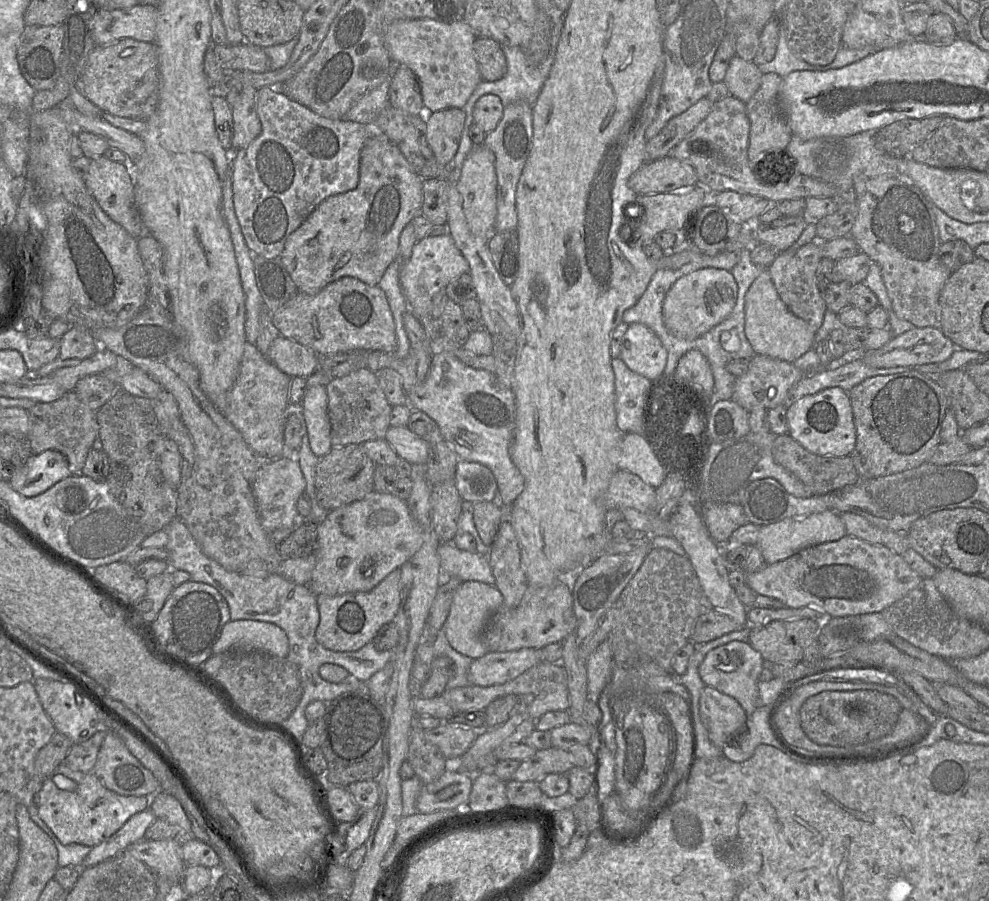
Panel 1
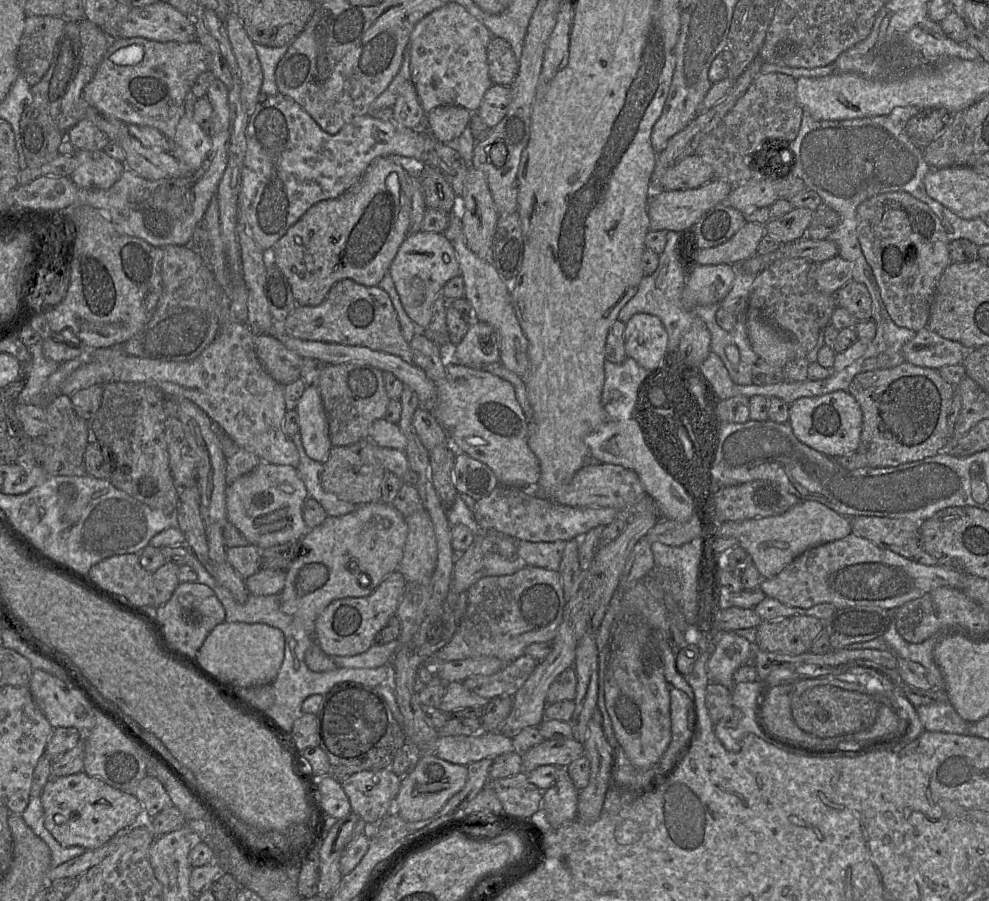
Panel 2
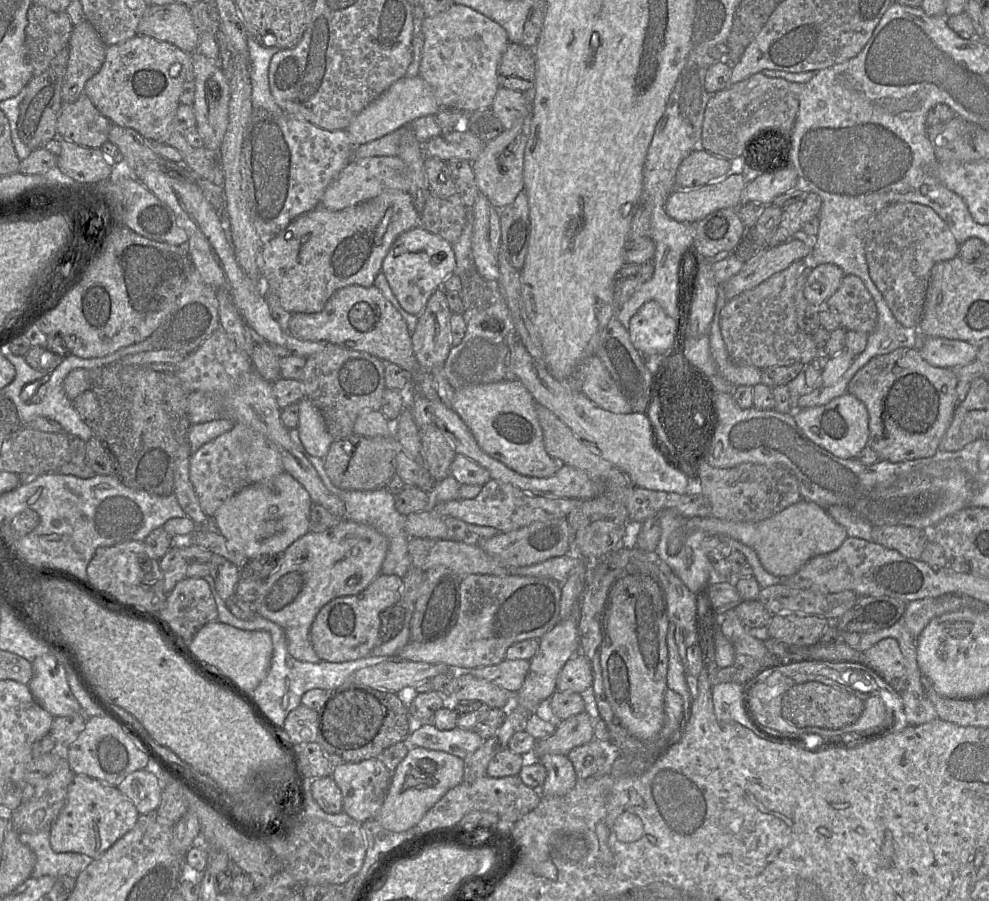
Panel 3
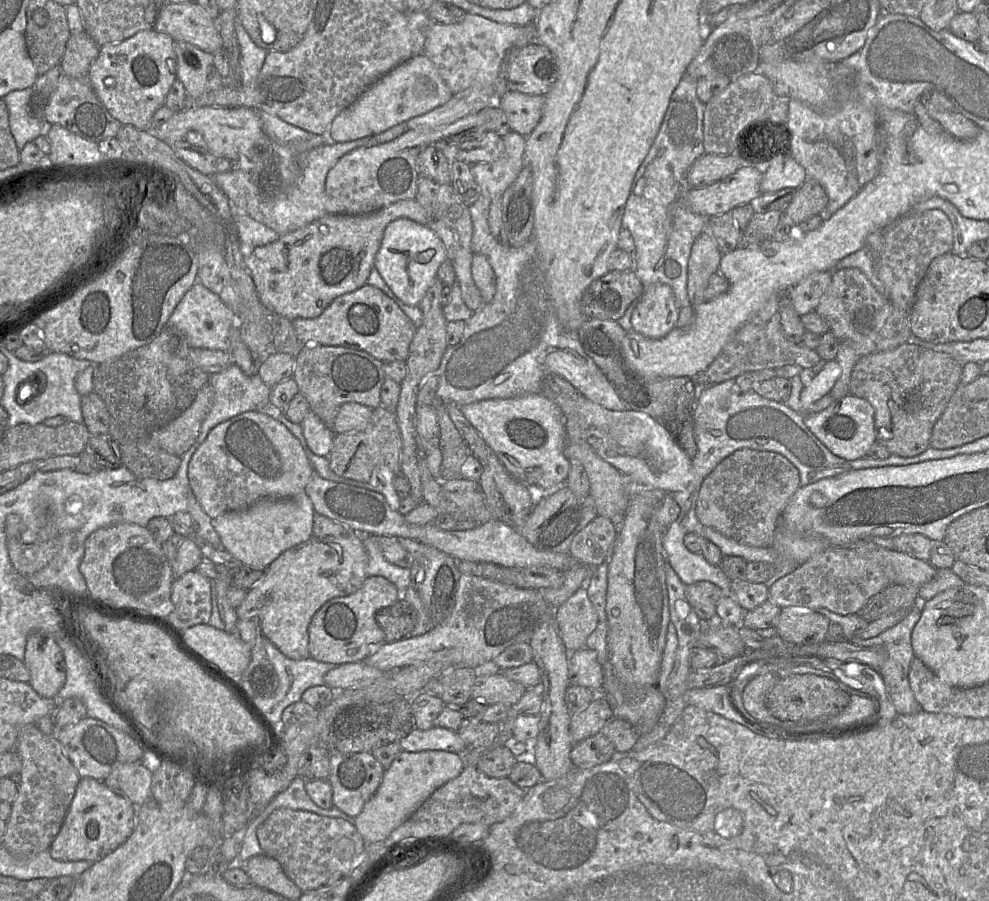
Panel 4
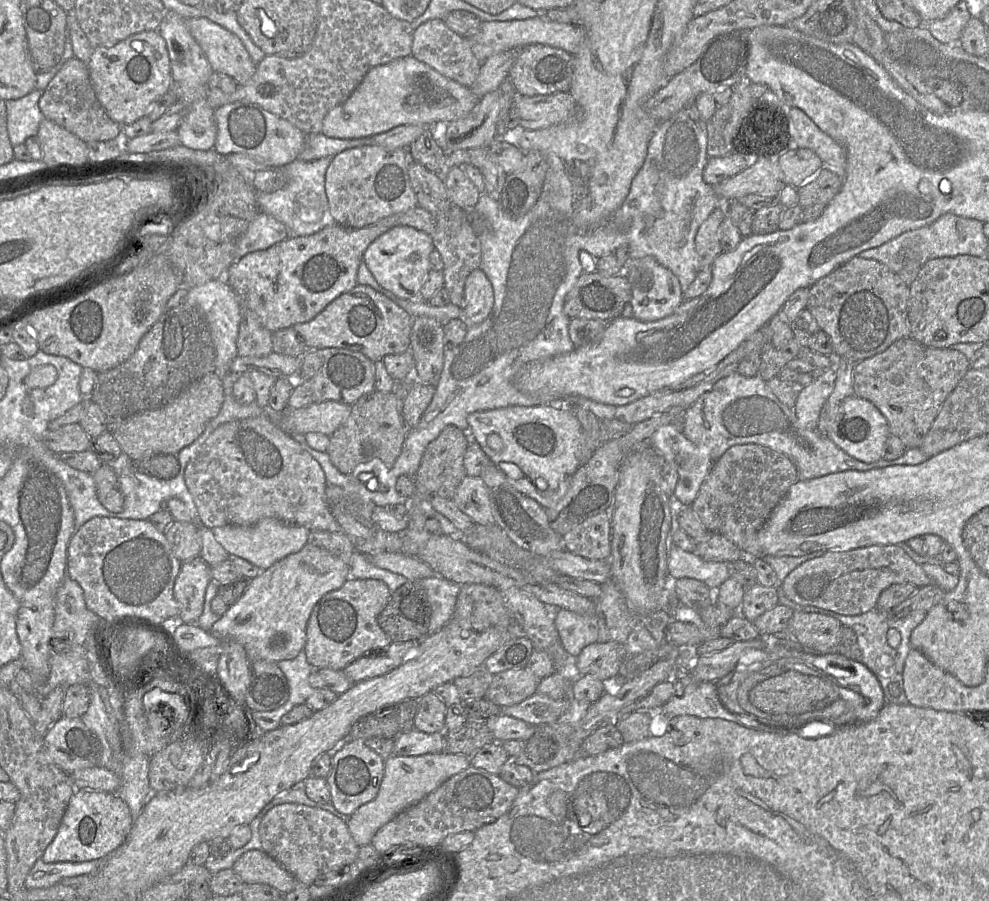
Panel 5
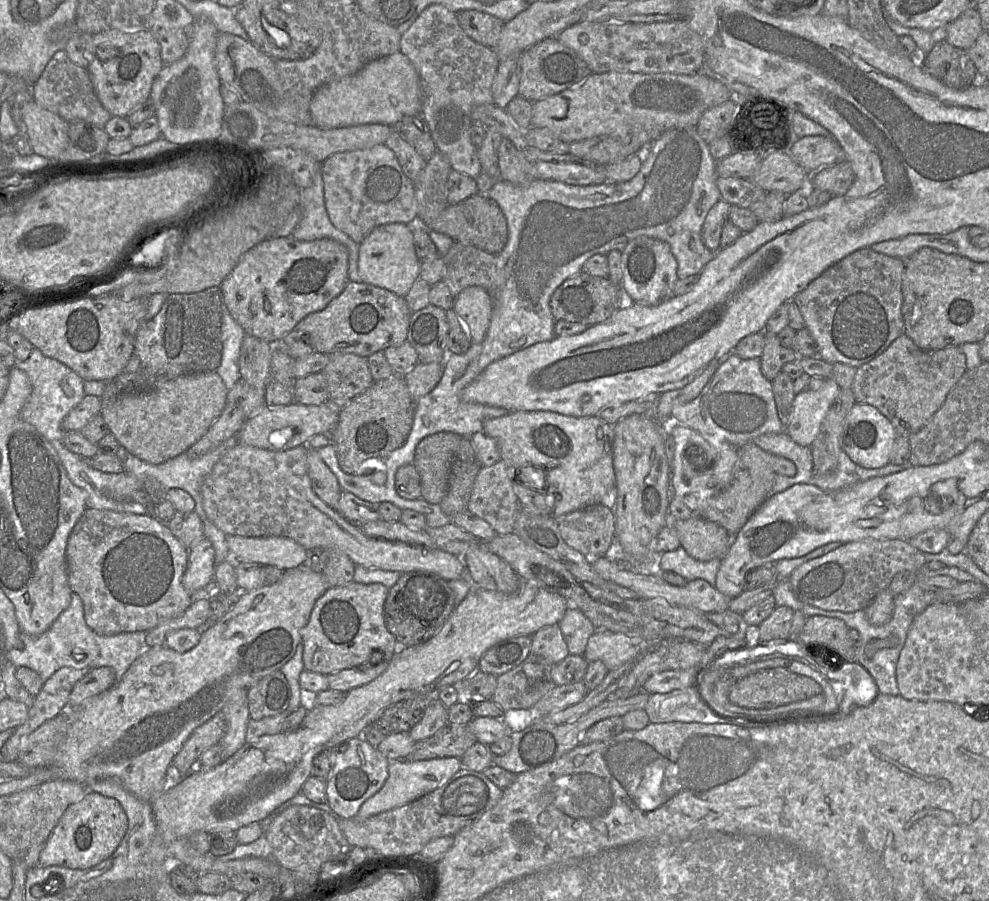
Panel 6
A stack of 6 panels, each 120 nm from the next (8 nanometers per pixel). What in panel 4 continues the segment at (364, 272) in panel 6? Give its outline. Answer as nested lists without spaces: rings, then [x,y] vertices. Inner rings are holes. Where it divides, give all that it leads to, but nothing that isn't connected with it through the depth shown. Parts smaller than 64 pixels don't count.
[[[398,218],[384,230],[374,267],[397,298],[406,305],[418,306],[437,277],[438,268],[446,260],[443,242],[427,225],[418,224],[409,218]]]

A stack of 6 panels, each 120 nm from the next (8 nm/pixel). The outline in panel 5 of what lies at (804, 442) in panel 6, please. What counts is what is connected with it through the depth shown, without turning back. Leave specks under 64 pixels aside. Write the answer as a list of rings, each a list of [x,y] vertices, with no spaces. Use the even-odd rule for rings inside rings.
[[[830,367],[800,391],[794,411],[801,426],[817,429],[821,409],[834,390],[836,379],[836,370]]]

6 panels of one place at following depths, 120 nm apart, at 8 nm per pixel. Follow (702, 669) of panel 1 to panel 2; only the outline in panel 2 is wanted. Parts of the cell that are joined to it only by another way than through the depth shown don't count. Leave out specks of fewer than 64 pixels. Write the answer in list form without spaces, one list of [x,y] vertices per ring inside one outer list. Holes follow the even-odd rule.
[[[732,631],[719,634],[719,640],[707,661],[709,683],[732,689],[735,671],[752,661],[754,647],[754,644]]]

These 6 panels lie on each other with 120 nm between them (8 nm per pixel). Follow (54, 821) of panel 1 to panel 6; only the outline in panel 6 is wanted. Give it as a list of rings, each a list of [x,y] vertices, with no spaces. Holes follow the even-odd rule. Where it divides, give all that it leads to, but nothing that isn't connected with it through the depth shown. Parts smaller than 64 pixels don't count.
[[[88,790],[80,801],[70,805],[63,813],[44,844],[38,865],[70,869],[87,869],[96,866],[116,850],[127,828],[126,813],[117,800]]]

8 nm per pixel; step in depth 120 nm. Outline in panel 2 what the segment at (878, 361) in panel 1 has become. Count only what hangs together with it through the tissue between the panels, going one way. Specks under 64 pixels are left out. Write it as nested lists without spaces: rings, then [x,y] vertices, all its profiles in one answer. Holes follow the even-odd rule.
[[[923,328],[903,346],[902,351],[906,362],[924,368],[940,369],[961,364],[969,350],[959,342]]]

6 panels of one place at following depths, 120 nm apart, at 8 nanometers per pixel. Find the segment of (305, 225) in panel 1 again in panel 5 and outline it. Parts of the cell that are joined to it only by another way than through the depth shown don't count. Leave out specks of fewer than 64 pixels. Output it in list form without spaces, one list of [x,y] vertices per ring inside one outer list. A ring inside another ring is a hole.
[[[417,205],[363,228],[335,223],[314,234],[290,236],[267,249],[248,253],[229,266],[224,278],[237,297],[245,298],[263,326],[273,333],[312,320],[335,298],[356,286],[358,267],[367,247],[381,234],[399,225],[431,234],[435,219]]]

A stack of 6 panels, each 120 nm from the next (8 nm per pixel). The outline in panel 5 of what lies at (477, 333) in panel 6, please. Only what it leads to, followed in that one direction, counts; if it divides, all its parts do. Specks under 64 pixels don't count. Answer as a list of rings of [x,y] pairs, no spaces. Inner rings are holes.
[[[481,268],[468,275],[464,286],[464,301],[461,319],[468,328],[480,324],[490,314],[494,304],[494,292],[490,280]]]

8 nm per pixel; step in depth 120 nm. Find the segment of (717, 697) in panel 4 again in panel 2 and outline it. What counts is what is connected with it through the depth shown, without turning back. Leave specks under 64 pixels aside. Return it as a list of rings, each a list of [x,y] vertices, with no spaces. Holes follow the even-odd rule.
[[[755,680],[736,683],[731,689],[735,719],[714,725],[715,735],[728,751],[740,751],[743,740],[748,734],[755,734],[768,743],[775,744],[758,721],[758,711],[769,687],[764,681]]]

